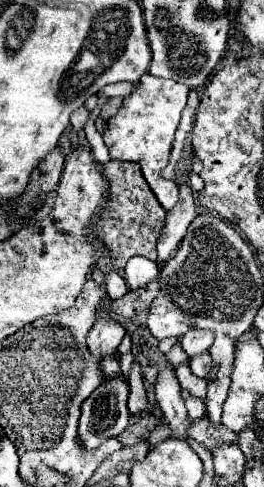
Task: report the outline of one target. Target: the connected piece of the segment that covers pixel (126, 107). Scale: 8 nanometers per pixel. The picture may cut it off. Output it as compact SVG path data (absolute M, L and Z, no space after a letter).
M146 73L142 75L138 89L124 99L124 105L106 123L106 131L102 133L112 159L134 161L140 165L144 179L148 181L150 189L154 191L154 195L158 197L160 205L166 211L170 211L178 203L178 183L172 179L164 179L162 171L168 165L174 131L180 123L180 115L182 109L186 107L186 99L190 91L192 89L188 85L174 83L172 79L152 77L150 73Z

